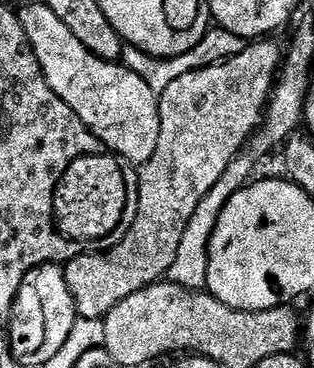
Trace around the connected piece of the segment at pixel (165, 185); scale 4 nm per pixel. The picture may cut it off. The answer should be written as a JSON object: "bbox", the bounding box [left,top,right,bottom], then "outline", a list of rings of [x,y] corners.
{"bbox":[64,41,282,319],"outline":[[[272,41],[249,42],[237,56],[185,73],[158,95],[158,149],[154,149],[154,157],[150,157],[150,161],[138,171],[138,213],[131,216],[131,223],[118,242],[96,253],[100,255],[85,253],[71,259],[64,267],[64,276],[70,285],[79,318],[103,319],[110,309],[114,309],[114,305],[118,305],[118,301],[126,301],[130,293],[138,293],[167,276],[170,265],[174,265],[174,256],[178,254],[182,233],[186,233],[186,225],[190,225],[190,217],[194,217],[194,209],[198,209],[198,201],[202,201],[202,197],[214,189],[214,181],[226,173],[226,165],[230,165],[233,157],[242,151],[244,143],[261,124],[282,62],[282,47],[268,42]]]}

